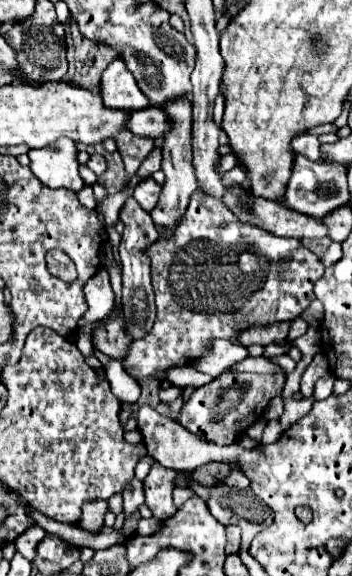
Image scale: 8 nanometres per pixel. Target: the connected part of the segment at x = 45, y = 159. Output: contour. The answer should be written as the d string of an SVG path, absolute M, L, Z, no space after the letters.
M59 138L51 146L29 150L33 174L49 188L69 188L79 192L83 180L79 178L77 146L69 138Z

